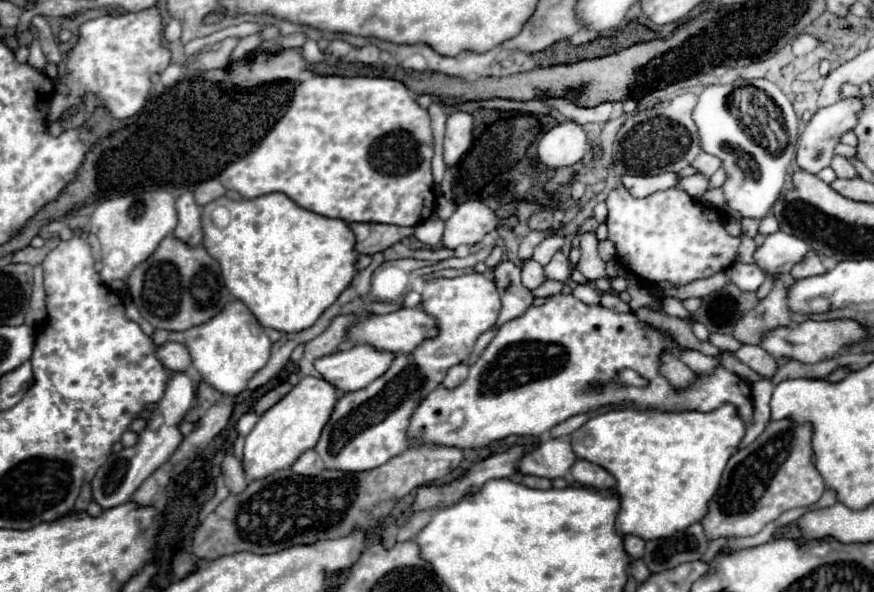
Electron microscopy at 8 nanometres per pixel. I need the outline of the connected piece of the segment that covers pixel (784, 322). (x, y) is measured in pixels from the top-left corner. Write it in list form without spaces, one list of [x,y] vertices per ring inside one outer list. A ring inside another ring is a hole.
[[[790,274],[778,276],[772,292],[750,312],[738,326],[734,326],[734,338],[742,344],[758,344],[762,342],[764,334],[778,328],[778,326],[792,326],[790,312],[786,306],[786,286],[794,284]]]

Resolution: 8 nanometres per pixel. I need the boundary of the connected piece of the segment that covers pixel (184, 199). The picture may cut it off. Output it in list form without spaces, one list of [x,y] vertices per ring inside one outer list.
[[[190,192],[182,194],[176,200],[176,216],[178,224],[174,230],[174,236],[188,244],[188,246],[200,246],[202,244],[202,230],[200,230],[200,206],[194,202],[194,196]]]

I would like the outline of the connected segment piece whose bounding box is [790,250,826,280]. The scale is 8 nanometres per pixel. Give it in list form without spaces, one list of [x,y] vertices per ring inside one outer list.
[[[810,250],[794,268],[792,268],[792,276],[798,280],[798,278],[808,278],[808,276],[818,276],[818,274],[824,274],[826,268],[822,264],[822,258],[818,252]]]

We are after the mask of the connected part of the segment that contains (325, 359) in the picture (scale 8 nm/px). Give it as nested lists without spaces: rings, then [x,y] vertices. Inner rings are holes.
[[[354,346],[318,358],[314,368],[340,394],[346,394],[366,388],[374,378],[380,378],[392,360],[394,354],[382,354],[372,346]]]

